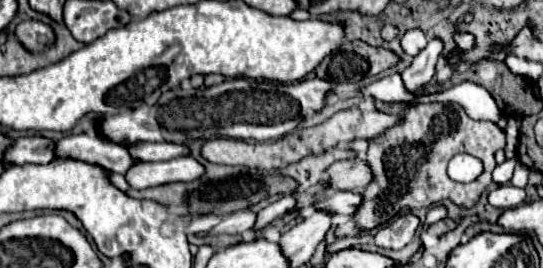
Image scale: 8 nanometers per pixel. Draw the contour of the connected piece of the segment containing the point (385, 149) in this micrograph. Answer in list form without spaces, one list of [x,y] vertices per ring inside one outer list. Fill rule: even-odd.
[[[414,103],[406,109],[400,121],[388,127],[384,133],[368,139],[366,163],[372,171],[372,183],[364,187],[362,203],[358,211],[336,227],[336,237],[356,237],[362,231],[372,231],[394,217],[416,211],[422,207],[432,207],[450,199],[458,207],[472,207],[478,203],[480,195],[492,183],[490,173],[496,167],[496,151],[504,149],[506,133],[492,121],[474,121],[462,107],[444,103]],[[456,153],[472,153],[484,163],[484,175],[472,183],[456,183],[448,177],[448,161]]]

